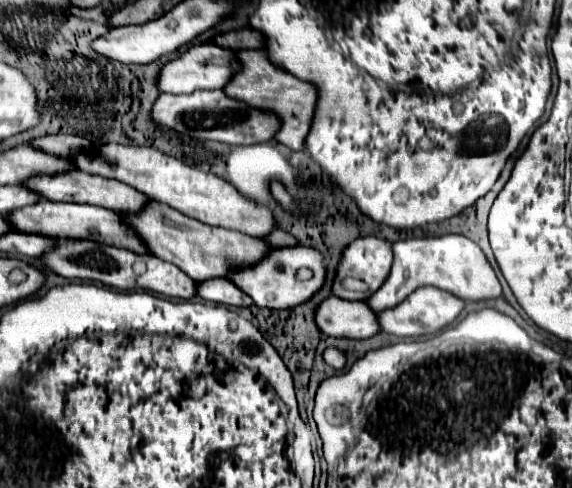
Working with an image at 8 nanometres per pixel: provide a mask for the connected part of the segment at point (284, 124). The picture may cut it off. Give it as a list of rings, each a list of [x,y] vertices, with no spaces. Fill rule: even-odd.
[[[252,49],[252,51],[238,51],[240,55],[240,75],[234,75],[228,81],[228,87],[224,87],[224,93],[230,99],[248,103],[260,111],[274,113],[280,119],[280,129],[274,135],[274,141],[286,145],[292,151],[300,151],[304,145],[304,139],[310,131],[314,105],[316,105],[316,87],[312,83],[300,81],[294,75],[274,67],[264,49]]]

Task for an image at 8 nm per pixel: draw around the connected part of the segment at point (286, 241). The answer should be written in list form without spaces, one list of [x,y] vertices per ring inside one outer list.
[[[274,229],[274,231],[270,231],[266,237],[262,237],[266,243],[270,243],[270,245],[274,245],[274,247],[286,247],[286,245],[298,245],[296,243],[296,239],[292,237],[292,235],[288,235],[288,233],[284,233],[282,229]]]

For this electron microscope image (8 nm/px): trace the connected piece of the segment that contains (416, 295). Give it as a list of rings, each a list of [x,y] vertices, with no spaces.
[[[420,287],[396,307],[384,309],[382,313],[376,313],[376,315],[378,315],[380,331],[384,333],[390,333],[396,337],[422,337],[422,335],[432,335],[444,329],[448,323],[452,323],[460,315],[462,309],[464,309],[464,301],[458,299],[456,295],[436,287]]]

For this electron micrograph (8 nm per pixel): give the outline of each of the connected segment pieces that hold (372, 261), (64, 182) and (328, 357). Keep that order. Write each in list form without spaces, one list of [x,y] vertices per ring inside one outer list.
[[[376,237],[356,239],[356,243],[352,243],[348,251],[344,251],[344,263],[340,263],[340,267],[336,269],[332,293],[342,299],[364,301],[384,283],[384,279],[390,273],[390,265],[392,265],[392,249],[388,241],[376,239]]]
[[[64,171],[56,175],[34,175],[32,179],[26,179],[22,183],[28,187],[28,191],[36,191],[42,199],[48,201],[68,201],[68,203],[88,203],[106,207],[112,211],[138,211],[142,205],[146,205],[148,197],[136,189],[132,189],[126,183],[120,183],[116,179],[104,179],[100,175],[90,175],[84,171]]]
[[[328,347],[328,349],[324,351],[324,361],[326,361],[330,367],[334,367],[334,369],[342,369],[344,363],[346,363],[346,357],[344,357],[342,351],[338,351],[338,349],[334,349],[334,347]]]

